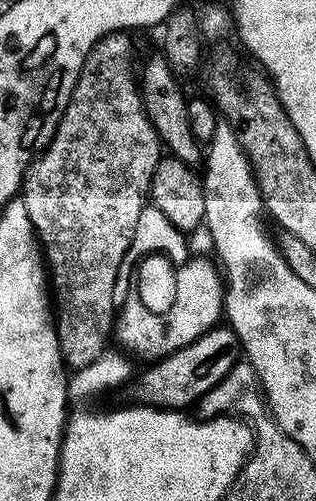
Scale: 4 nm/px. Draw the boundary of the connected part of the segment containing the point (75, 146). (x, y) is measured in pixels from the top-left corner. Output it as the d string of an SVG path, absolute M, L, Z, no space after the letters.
M123 33L106 35L95 44L81 69L73 97L55 127L51 144L28 167L21 188L21 198L39 236L53 288L63 362L75 373L82 373L96 363L108 350L107 342L112 342L117 318L117 273L125 253L129 253L137 221L141 221L141 213L149 205L153 173L161 158L160 152L155 152L161 147L159 135L143 110L136 72L135 75L131 72L131 43L127 37Z

